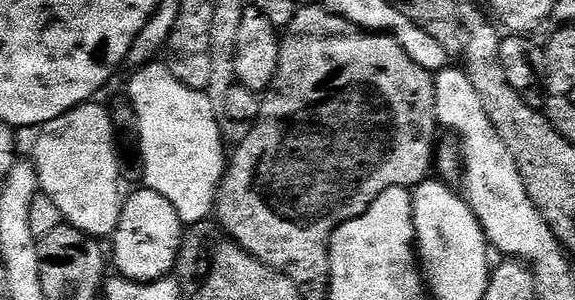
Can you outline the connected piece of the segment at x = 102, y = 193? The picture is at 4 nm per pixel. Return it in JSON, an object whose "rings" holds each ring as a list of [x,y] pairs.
{"rings":[[[95,104],[78,105],[57,119],[45,122],[38,130],[33,164],[40,190],[57,203],[57,211],[61,211],[64,222],[82,233],[88,233],[90,237],[107,239],[114,234],[119,226],[119,216],[123,214],[123,201],[119,197],[119,153],[115,150],[117,134],[111,122],[111,110],[106,104]]]}

